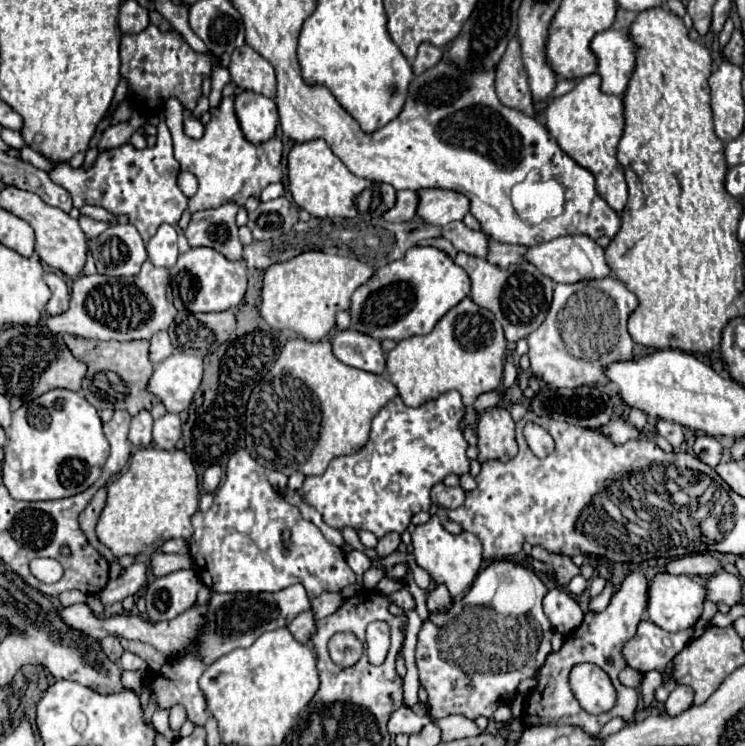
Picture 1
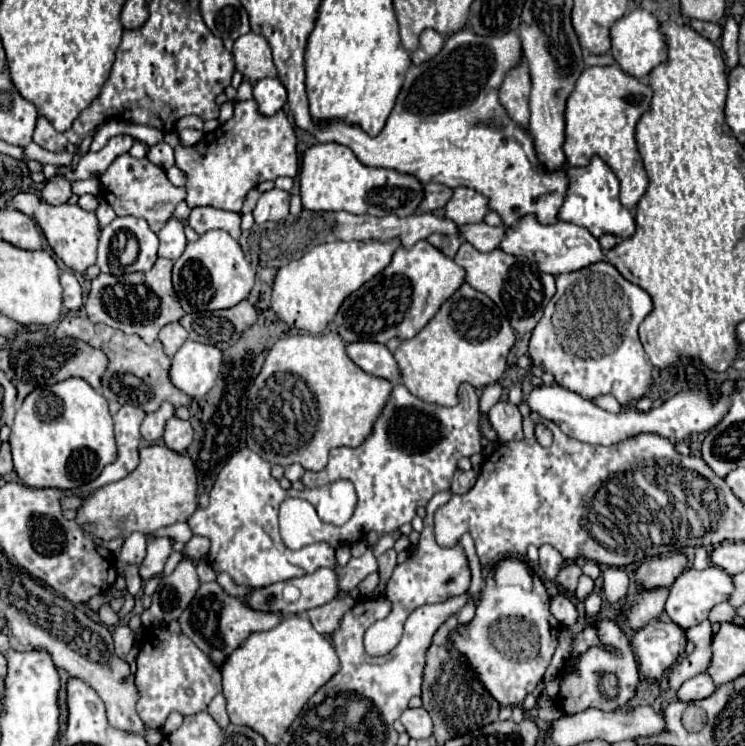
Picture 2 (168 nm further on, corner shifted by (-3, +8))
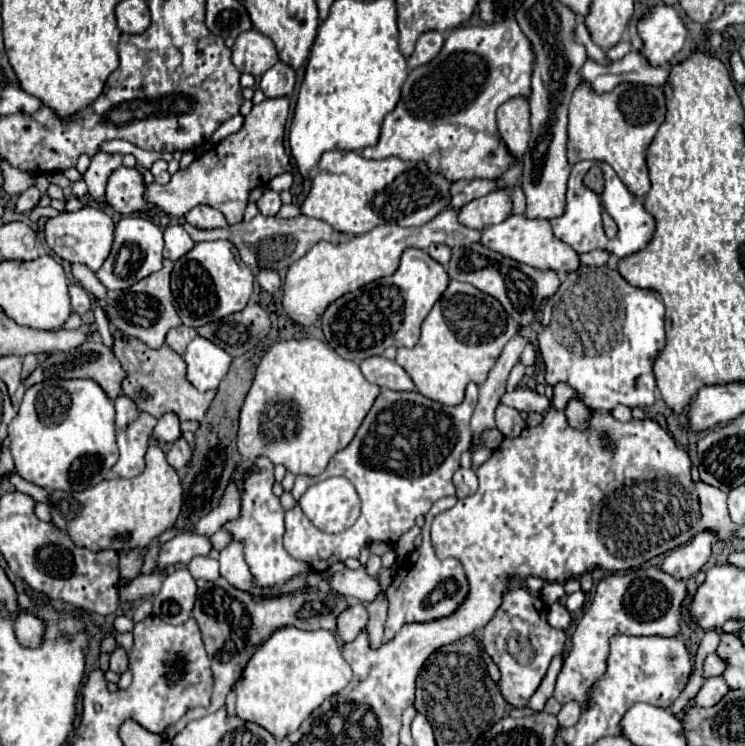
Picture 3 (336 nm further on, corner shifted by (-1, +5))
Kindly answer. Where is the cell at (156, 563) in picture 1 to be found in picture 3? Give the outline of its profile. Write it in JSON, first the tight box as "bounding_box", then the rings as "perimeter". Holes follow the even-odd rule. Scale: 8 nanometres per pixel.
{"bounding_box":[210,530,232,550],"perimeter":[[[218,530],[216,534],[212,534],[212,536],[210,536],[210,540],[212,540],[212,546],[214,546],[216,550],[224,550],[224,548],[232,542],[232,538],[230,538],[230,532],[228,532],[228,530]]]}

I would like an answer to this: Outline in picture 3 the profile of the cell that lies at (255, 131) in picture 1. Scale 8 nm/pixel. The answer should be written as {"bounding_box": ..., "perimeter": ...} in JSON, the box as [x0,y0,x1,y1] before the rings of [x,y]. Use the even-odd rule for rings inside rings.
{"bounding_box":[260,60,296,98],"perimeter":[[[278,60],[260,80],[260,88],[266,94],[266,98],[276,96],[288,96],[294,90],[296,84],[296,72],[290,64]]]}

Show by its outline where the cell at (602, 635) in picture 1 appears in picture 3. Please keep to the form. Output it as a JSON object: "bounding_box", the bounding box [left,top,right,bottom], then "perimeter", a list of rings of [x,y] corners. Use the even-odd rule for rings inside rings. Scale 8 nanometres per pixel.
{"bounding_box":[662,530,718,580],"perimeter":[[[704,530],[702,534],[696,534],[690,542],[674,548],[666,560],[662,562],[662,570],[678,580],[688,580],[692,574],[702,570],[702,566],[708,562],[712,544],[718,540],[718,536],[712,530]]]}

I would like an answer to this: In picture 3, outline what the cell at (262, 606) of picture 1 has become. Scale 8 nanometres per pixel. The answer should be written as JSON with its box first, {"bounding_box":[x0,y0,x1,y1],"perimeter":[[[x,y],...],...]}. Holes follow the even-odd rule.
{"bounding_box":[330,562,382,602],"perimeter":[[[362,562],[358,570],[344,568],[338,574],[334,574],[334,578],[330,580],[330,588],[362,602],[372,602],[382,594],[380,582],[366,572],[366,562]]]}

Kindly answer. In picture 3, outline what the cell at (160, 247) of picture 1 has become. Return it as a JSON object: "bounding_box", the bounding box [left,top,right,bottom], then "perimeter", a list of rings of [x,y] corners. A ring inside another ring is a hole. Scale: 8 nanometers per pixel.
{"bounding_box":[164,224,194,260],"perimeter":[[[170,224],[164,228],[164,242],[166,242],[164,258],[170,258],[170,260],[178,260],[194,248],[194,240],[180,224]]]}

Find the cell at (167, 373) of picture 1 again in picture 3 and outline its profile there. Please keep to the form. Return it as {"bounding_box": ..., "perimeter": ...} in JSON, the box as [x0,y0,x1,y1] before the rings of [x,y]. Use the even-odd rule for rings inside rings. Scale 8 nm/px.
{"bounding_box":[184,336,232,392],"perimeter":[[[196,336],[188,344],[184,360],[188,364],[188,380],[202,392],[218,388],[232,364],[230,354],[202,336]]]}

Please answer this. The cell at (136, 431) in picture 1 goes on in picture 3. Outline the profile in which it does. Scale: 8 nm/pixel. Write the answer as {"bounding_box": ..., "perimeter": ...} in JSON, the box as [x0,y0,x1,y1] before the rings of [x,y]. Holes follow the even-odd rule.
{"bounding_box":[152,412,182,444],"perimeter":[[[174,412],[164,414],[164,416],[158,420],[158,424],[156,424],[154,432],[152,432],[152,438],[158,440],[160,444],[172,444],[172,442],[176,442],[180,436],[182,436],[180,420],[178,420],[178,416],[176,416]]]}

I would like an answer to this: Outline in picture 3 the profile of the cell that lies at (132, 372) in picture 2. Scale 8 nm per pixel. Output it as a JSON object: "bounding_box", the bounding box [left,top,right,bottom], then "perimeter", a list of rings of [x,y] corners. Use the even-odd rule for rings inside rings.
{"bounding_box":[114,338,216,422],"perimeter":[[[130,338],[128,344],[116,340],[114,354],[120,360],[122,368],[126,370],[126,380],[122,384],[122,392],[138,404],[138,410],[148,412],[160,418],[164,412],[176,412],[180,420],[196,420],[202,422],[210,402],[216,396],[216,390],[198,392],[186,378],[186,362],[180,354],[176,354],[168,344],[154,350],[142,344],[136,338]]]}

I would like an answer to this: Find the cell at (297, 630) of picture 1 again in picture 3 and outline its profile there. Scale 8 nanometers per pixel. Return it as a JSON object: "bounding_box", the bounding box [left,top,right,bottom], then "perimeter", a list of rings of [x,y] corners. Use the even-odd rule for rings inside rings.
{"bounding_box":[338,602,368,642],"perimeter":[[[354,602],[346,612],[338,618],[338,636],[344,642],[352,642],[368,624],[368,610],[362,602]]]}

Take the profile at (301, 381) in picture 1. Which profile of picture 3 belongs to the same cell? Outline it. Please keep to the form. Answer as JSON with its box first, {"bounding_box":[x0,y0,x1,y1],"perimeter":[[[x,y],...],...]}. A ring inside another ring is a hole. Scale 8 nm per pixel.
{"bounding_box":[238,338,380,476],"perimeter":[[[316,338],[276,342],[260,360],[252,388],[246,396],[246,402],[240,410],[240,428],[238,428],[238,452],[246,460],[258,456],[268,458],[272,464],[286,466],[292,474],[318,476],[324,472],[328,460],[342,448],[350,444],[362,418],[368,414],[374,398],[380,394],[380,388],[368,382],[358,364],[340,358],[328,344]]]}

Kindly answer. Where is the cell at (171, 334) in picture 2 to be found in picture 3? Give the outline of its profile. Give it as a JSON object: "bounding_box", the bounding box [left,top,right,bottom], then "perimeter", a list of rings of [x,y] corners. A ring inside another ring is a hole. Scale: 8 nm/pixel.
{"bounding_box":[166,326,198,354],"perimeter":[[[176,326],[176,328],[172,328],[172,330],[168,332],[166,344],[168,344],[170,348],[174,348],[178,354],[184,354],[188,342],[190,342],[192,338],[196,338],[196,336],[198,336],[198,334],[196,334],[194,328],[188,328],[188,326]]]}

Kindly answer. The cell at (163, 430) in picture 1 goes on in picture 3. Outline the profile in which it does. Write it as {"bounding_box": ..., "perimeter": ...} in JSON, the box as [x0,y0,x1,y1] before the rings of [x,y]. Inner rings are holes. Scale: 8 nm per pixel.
{"bounding_box":[168,438,192,470],"perimeter":[[[178,438],[178,440],[172,444],[170,452],[168,452],[168,464],[170,464],[174,470],[180,470],[180,468],[184,468],[184,466],[190,462],[190,458],[192,458],[192,450],[190,450],[188,442],[186,442],[184,438]]]}

